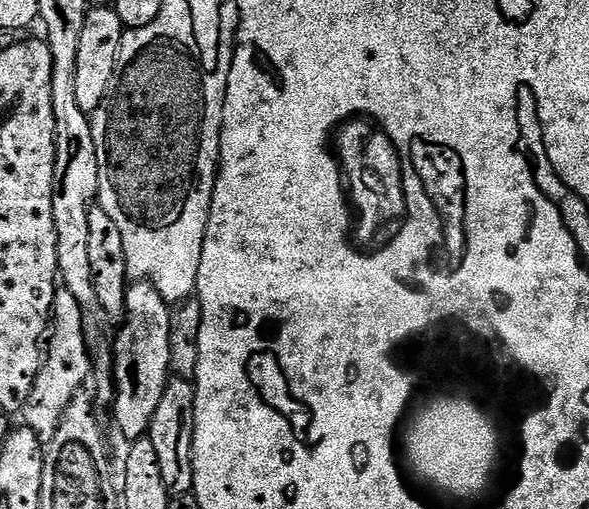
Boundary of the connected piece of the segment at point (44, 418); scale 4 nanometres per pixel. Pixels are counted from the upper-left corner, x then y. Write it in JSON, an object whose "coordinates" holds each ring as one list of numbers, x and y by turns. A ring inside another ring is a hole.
{"coordinates":[[60,288,55,294,55,308,51,310,51,320,49,322,49,340,45,345,45,356,39,366,39,374,33,383,33,391,29,391,29,399,23,404,21,410,22,424,31,429,40,439,55,437,59,431,59,425,63,421,65,411,77,399,79,388,83,385,83,376,89,373,89,354,87,351,87,340,83,334,83,312,81,303,69,295,69,291]]}

